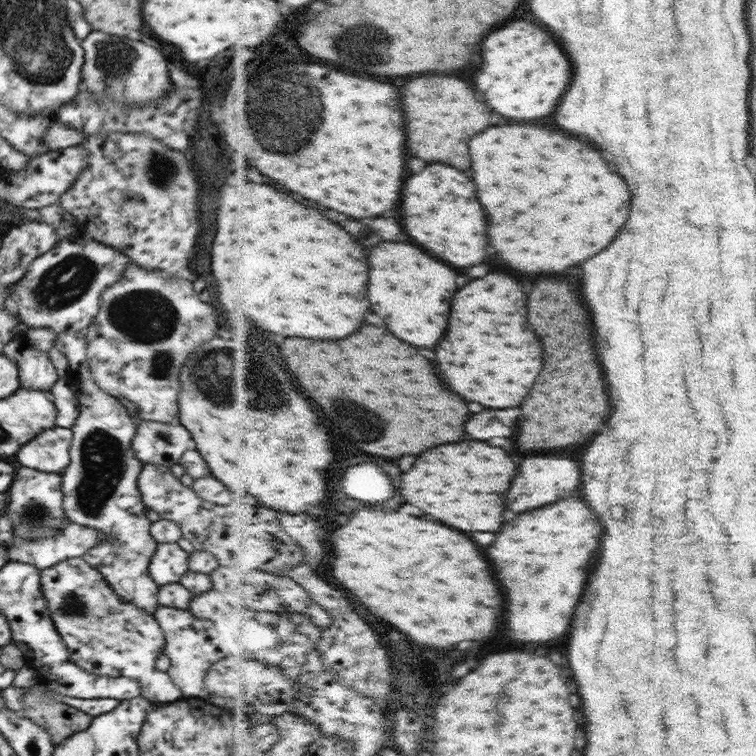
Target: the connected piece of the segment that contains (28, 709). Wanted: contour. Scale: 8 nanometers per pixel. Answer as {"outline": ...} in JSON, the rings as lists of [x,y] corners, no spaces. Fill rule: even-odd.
{"outline":[[[43,684],[28,688],[27,693],[22,695],[21,703],[25,707],[17,711],[18,714],[43,728],[55,745],[90,726],[92,715],[47,697],[44,694],[46,686]]]}

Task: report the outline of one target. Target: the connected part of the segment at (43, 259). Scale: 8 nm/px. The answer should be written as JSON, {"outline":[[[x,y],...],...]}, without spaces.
{"outline":[[[86,236],[74,240],[71,237],[64,237],[48,252],[32,261],[26,276],[9,288],[3,307],[6,312],[17,316],[28,327],[51,328],[58,335],[68,330],[82,332],[98,314],[102,291],[122,278],[122,272],[126,272],[126,267],[130,263],[132,260],[129,256],[94,238]]]}

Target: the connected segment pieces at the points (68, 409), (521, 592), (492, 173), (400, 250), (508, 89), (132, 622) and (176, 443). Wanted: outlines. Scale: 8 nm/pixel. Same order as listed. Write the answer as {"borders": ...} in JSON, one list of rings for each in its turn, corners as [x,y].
{"borders":[[[[60,378],[51,388],[51,397],[57,408],[56,426],[71,428],[79,415],[79,404],[69,378]]],[[[582,498],[560,500],[546,510],[524,512],[502,528],[498,542],[486,552],[498,572],[498,580],[508,586],[504,590],[508,598],[506,626],[514,640],[550,642],[568,634],[588,578],[600,562],[602,538],[600,520]]],[[[512,124],[492,126],[484,134],[480,132],[472,142],[476,184],[482,204],[486,204],[490,216],[490,240],[498,248],[504,264],[510,268],[540,276],[540,274],[562,274],[570,266],[582,264],[588,258],[604,252],[622,232],[630,220],[632,190],[628,182],[610,170],[602,152],[576,136],[542,128],[536,124]]],[[[382,242],[372,250],[370,300],[392,332],[416,346],[436,348],[448,332],[452,302],[458,294],[458,270],[430,256],[424,248],[406,242]]],[[[526,20],[494,32],[484,44],[484,64],[476,76],[478,90],[485,93],[487,102],[503,119],[536,122],[552,116],[574,80],[574,66],[556,38],[542,26]]],[[[82,558],[63,560],[40,571],[42,594],[50,619],[60,636],[72,636],[64,638],[64,644],[74,664],[92,674],[134,679],[140,682],[141,696],[153,703],[170,703],[184,698],[168,672],[155,668],[166,641],[153,614],[148,615],[120,598],[102,573]]],[[[137,421],[131,449],[143,464],[174,466],[186,449],[196,449],[196,445],[186,427],[178,424],[164,424],[154,421]]]]}

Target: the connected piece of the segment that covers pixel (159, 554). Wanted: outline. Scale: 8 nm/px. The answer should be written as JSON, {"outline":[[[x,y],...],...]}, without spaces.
{"outline":[[[157,543],[150,561],[149,575],[159,587],[179,583],[188,571],[189,554],[178,543]]]}

